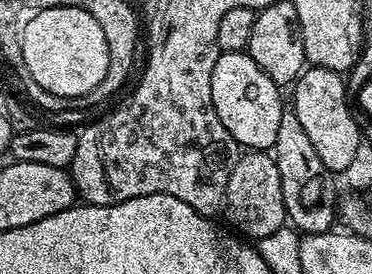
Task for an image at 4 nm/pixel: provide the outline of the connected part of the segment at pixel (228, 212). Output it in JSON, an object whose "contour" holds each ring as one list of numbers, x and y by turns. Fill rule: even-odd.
{"contour":[[246,152,235,161,228,176,224,218,227,218,235,226,233,229,246,240,259,240,271,236,272,232,287,225,280,173,277,164,274,163,273,153]]}

